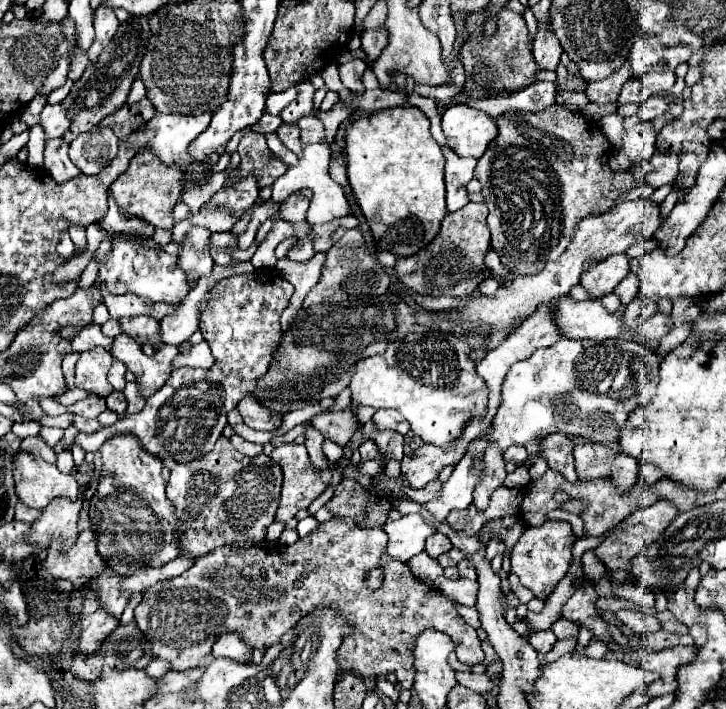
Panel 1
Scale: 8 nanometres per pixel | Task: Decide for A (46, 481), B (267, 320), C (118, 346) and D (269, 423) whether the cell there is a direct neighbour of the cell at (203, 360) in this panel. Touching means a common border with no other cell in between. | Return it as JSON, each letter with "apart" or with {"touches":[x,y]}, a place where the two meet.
{"A":"apart","B":{"touches":[199,366]},"C":{"touches":[173,360]},"D":"apart"}

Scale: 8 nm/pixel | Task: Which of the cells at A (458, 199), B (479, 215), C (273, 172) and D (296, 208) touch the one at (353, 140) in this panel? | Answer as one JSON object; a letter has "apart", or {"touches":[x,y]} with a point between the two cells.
{"A":{"touches":[444,179]},"B":{"touches":[429,242]},"C":"apart","D":"apart"}

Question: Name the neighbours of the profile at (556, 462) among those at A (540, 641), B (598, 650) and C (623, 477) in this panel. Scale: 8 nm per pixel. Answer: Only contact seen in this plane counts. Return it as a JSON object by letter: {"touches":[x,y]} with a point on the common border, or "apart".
{"A":"apart","B":"apart","C":{"touches":[574,462]}}

